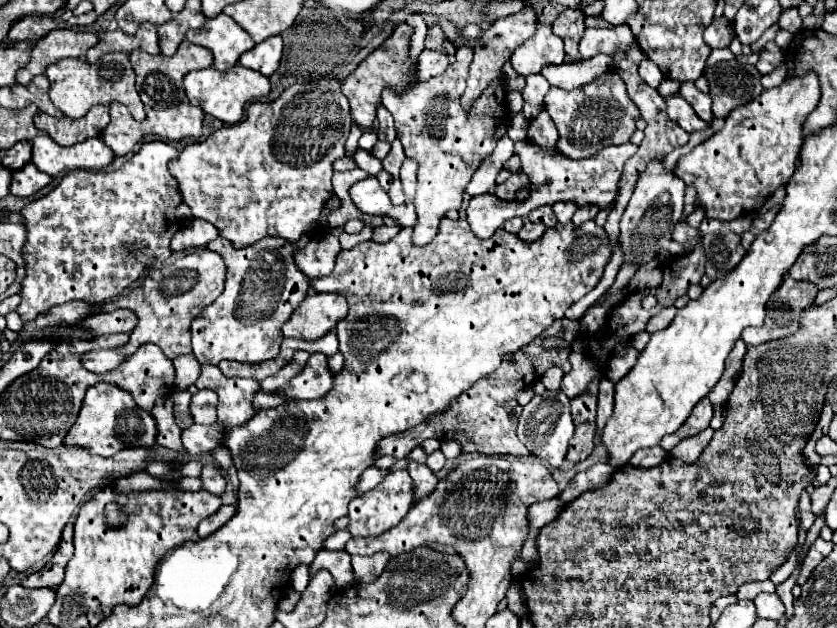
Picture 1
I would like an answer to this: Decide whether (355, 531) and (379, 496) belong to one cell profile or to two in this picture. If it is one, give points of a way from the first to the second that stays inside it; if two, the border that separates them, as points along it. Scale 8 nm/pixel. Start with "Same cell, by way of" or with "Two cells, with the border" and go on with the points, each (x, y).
Same cell, by way of (357, 528), (372, 499)

